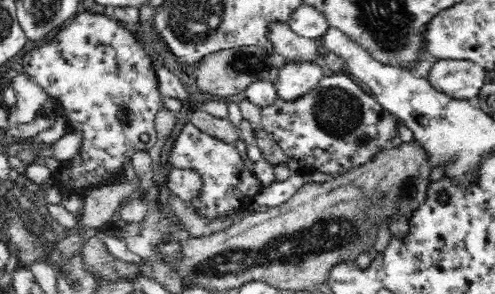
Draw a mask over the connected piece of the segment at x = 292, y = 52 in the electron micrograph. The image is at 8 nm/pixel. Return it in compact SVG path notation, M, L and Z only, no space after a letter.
M275 21L268 26L270 50L289 62L321 61L323 50L319 40L297 36L287 22Z

